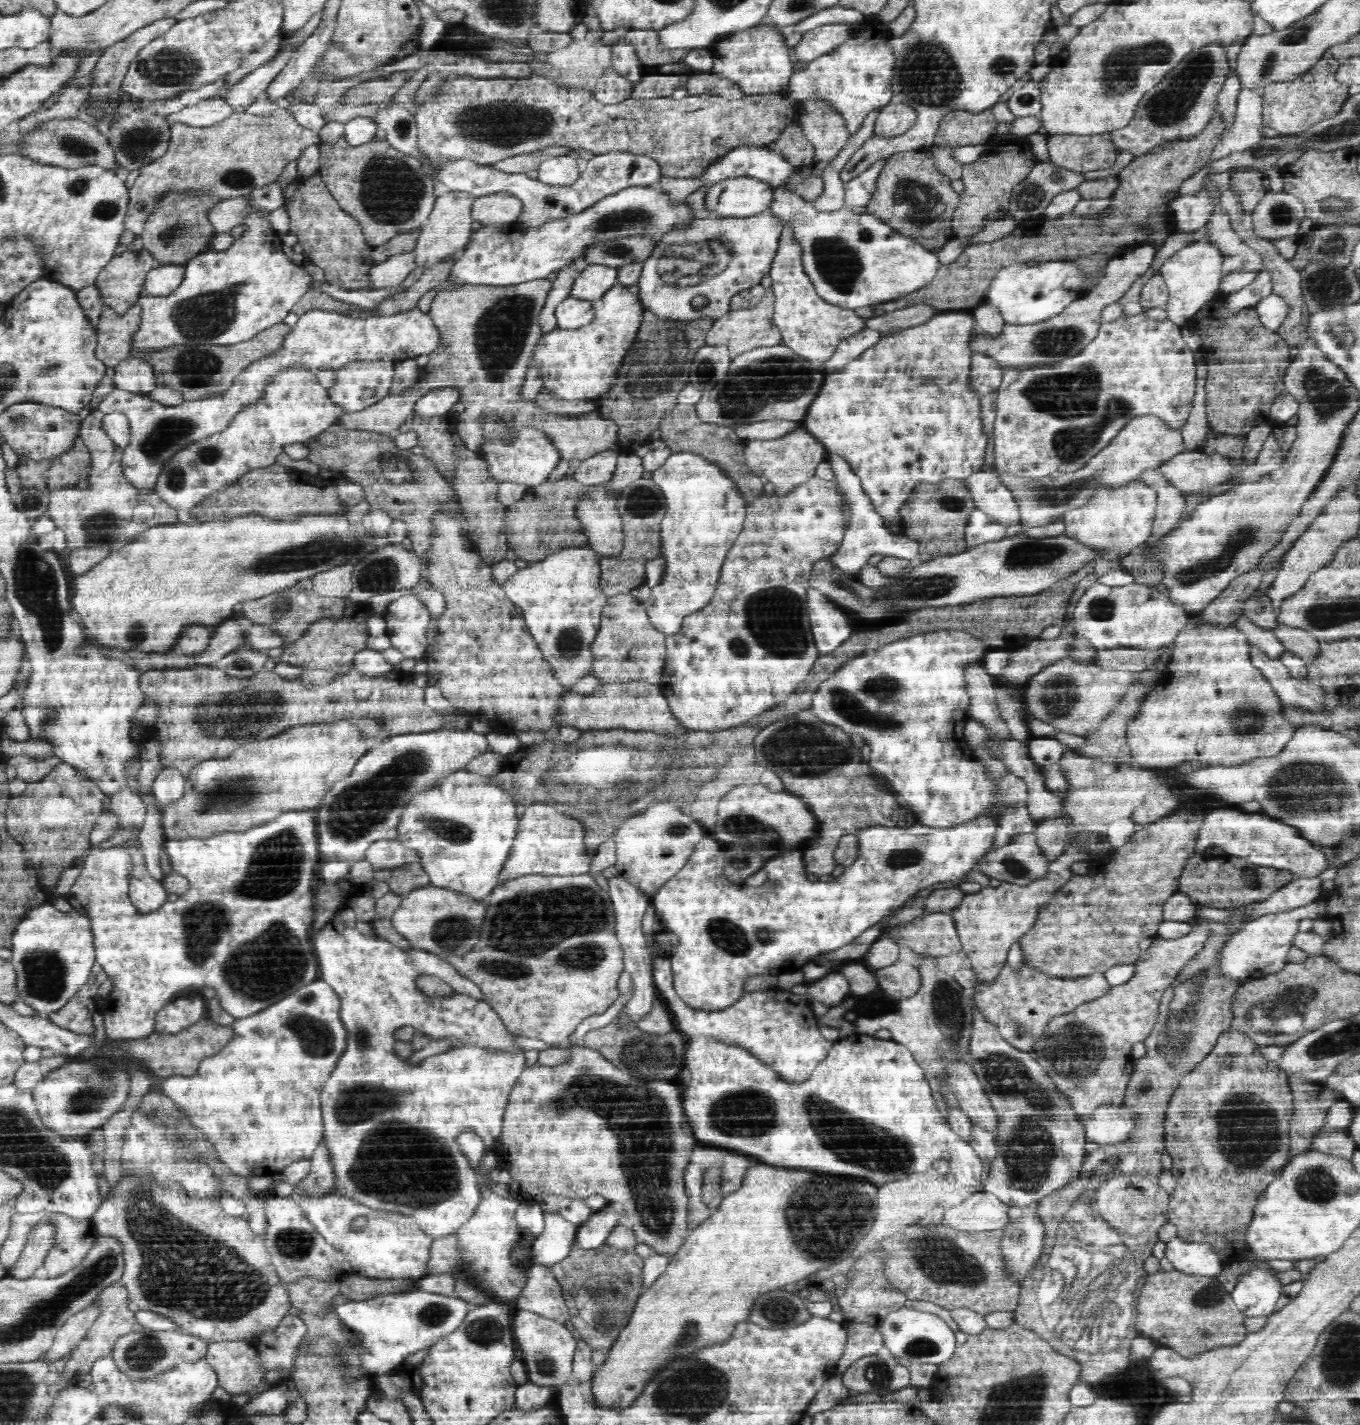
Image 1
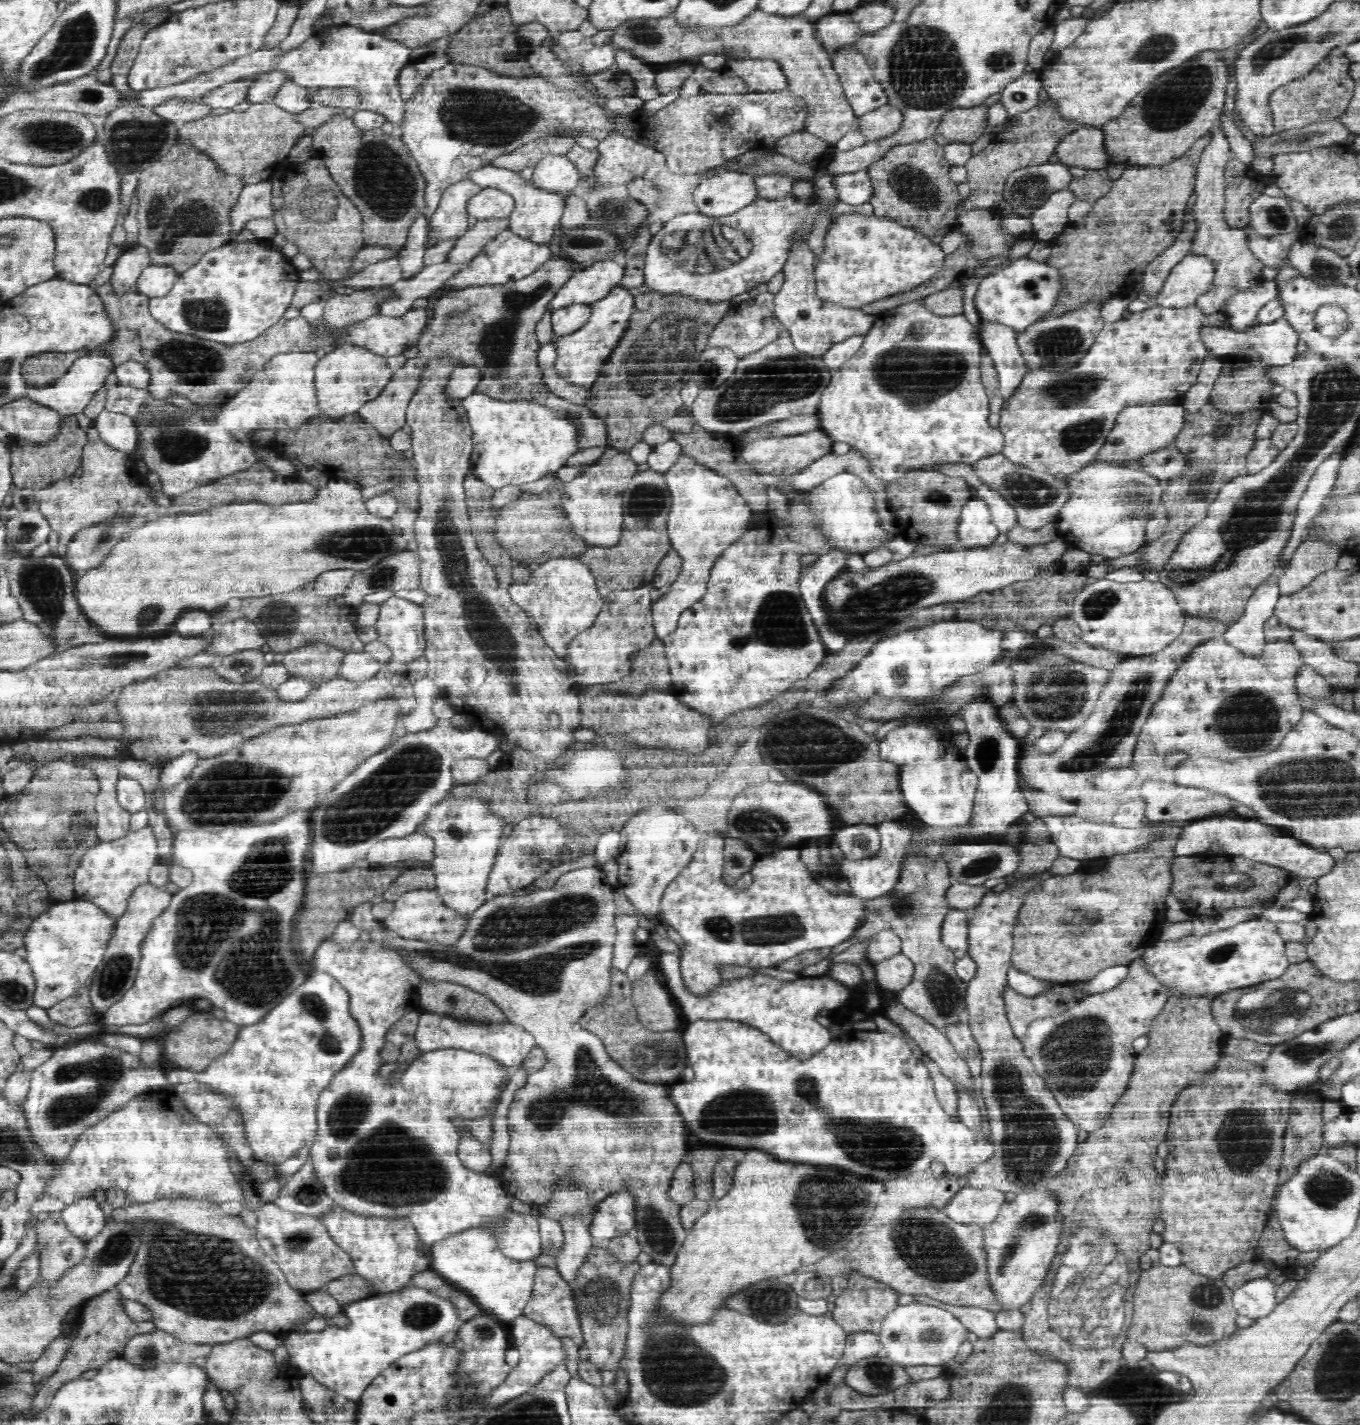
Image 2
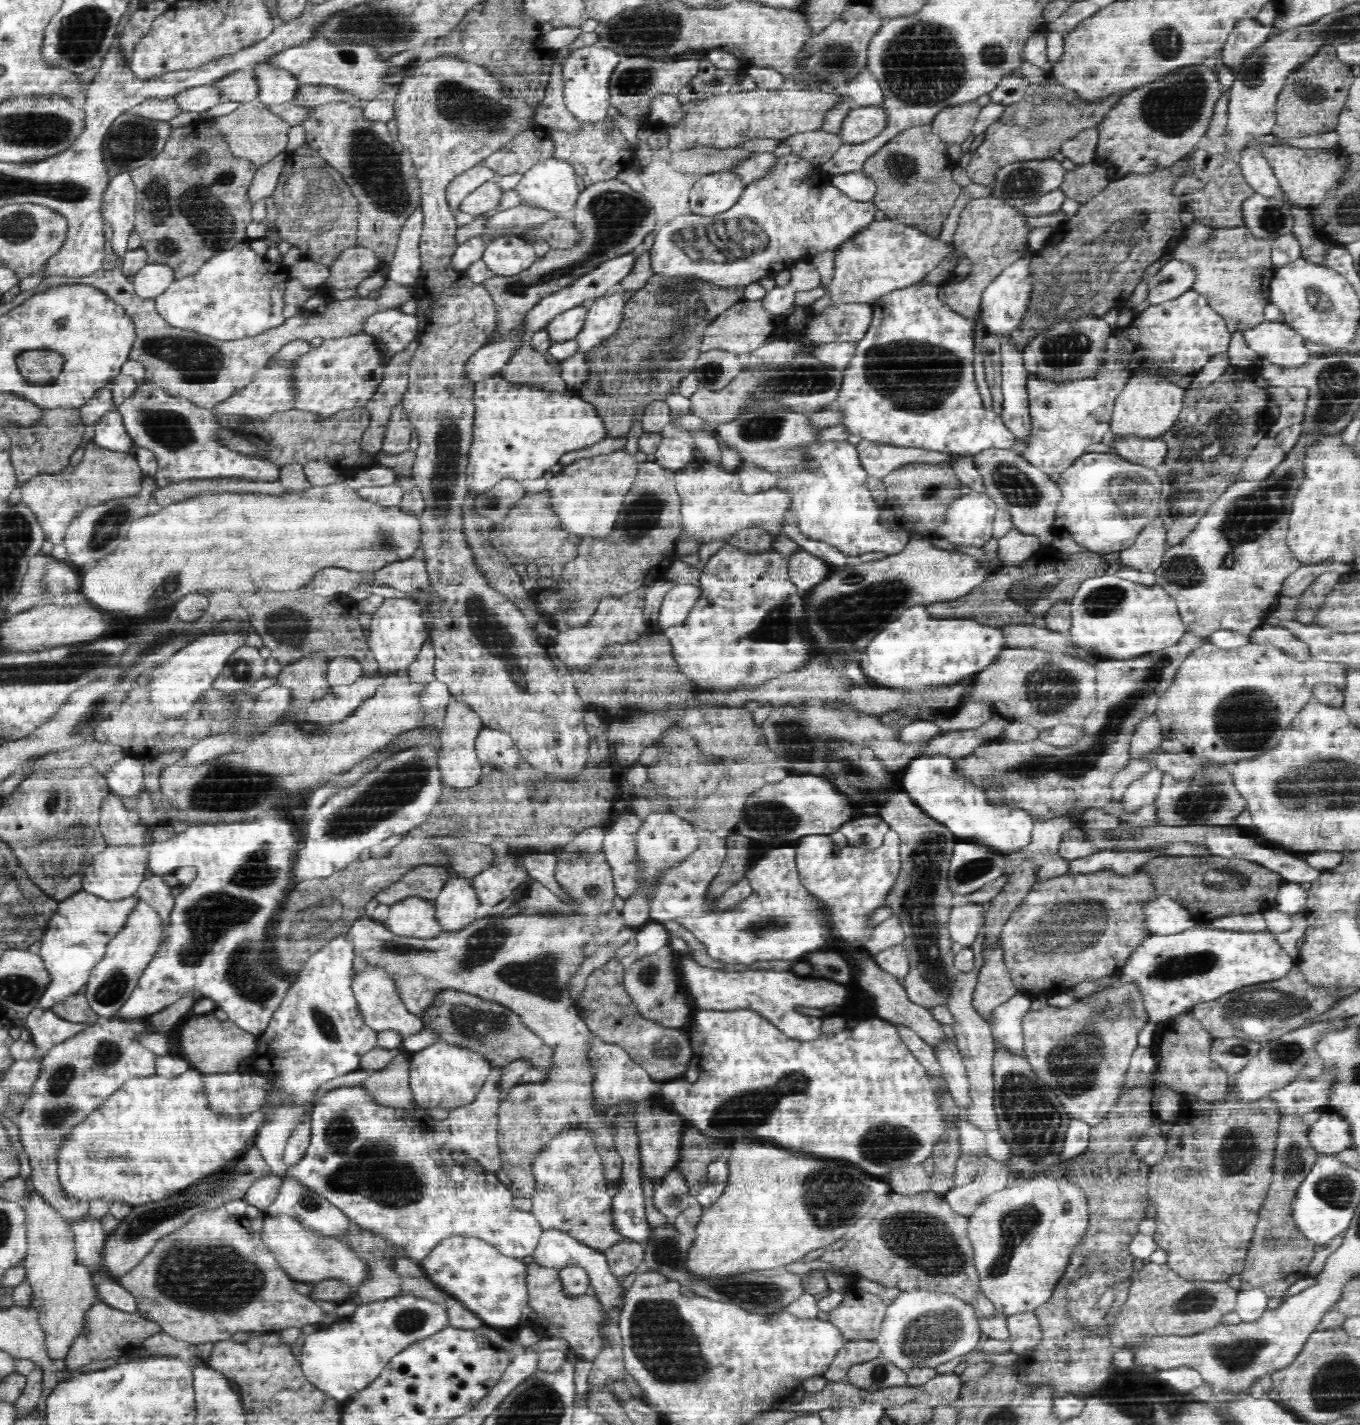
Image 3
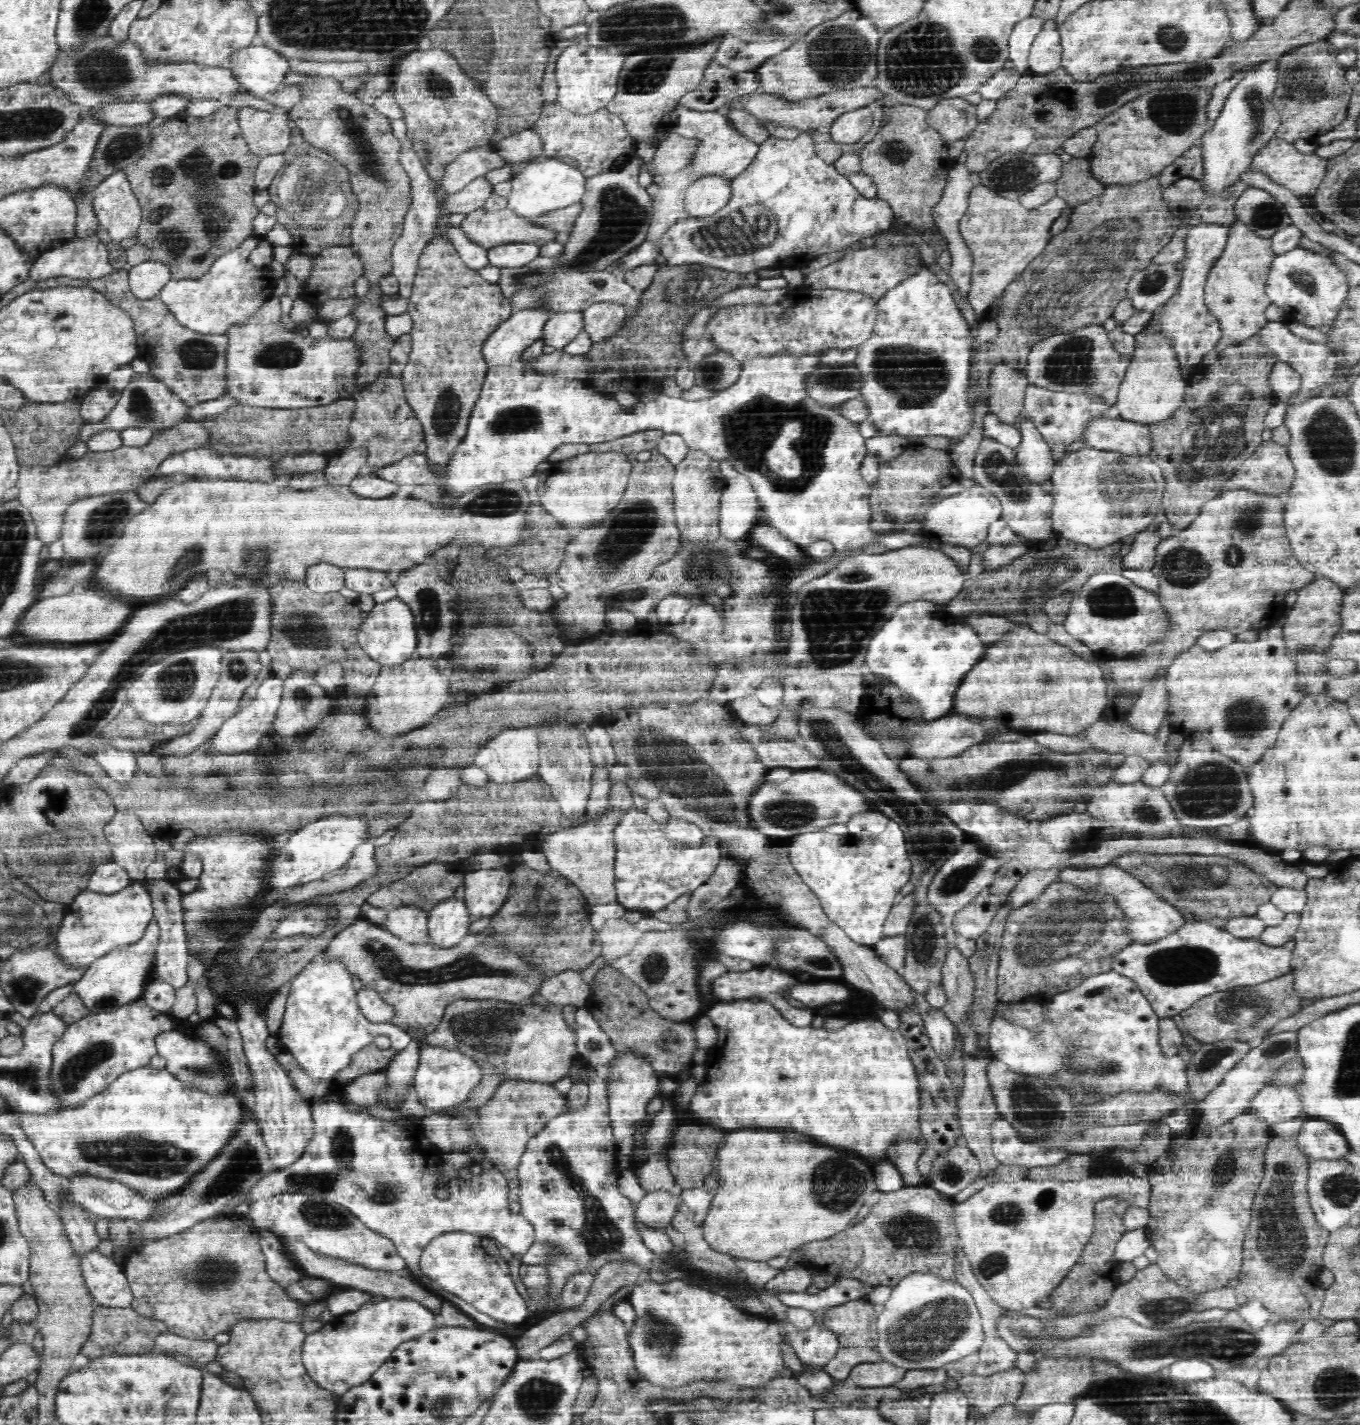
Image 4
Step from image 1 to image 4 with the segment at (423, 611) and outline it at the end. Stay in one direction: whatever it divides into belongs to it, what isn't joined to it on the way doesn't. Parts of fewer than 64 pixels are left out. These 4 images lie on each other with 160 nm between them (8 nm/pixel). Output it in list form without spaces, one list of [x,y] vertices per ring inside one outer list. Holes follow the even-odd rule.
[[[400,598],[378,602],[368,616],[358,626],[358,644],[368,653],[370,658],[380,664],[390,665],[404,662],[406,658],[415,655],[417,646],[416,629],[414,629],[414,617],[411,608]]]

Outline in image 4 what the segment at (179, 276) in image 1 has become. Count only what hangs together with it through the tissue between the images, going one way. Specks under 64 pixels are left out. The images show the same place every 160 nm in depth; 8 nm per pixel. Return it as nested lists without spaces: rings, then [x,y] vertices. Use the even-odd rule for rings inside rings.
[[[150,259],[127,266],[129,287],[132,294],[140,300],[156,296],[171,279],[171,270],[163,262]]]

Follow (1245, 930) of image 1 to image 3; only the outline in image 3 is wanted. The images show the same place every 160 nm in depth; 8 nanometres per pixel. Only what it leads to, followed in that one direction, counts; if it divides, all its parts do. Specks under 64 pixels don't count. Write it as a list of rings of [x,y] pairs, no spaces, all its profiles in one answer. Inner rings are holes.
[[[1194,926],[1175,934],[1156,934],[1146,938],[1124,962],[1120,974],[1134,983],[1140,992],[1141,1006],[1145,1008],[1148,1022],[1158,1025],[1175,1016],[1188,1013],[1196,1004],[1216,1000],[1224,994],[1234,993],[1241,987],[1283,978],[1294,966],[1296,958],[1282,950],[1268,930],[1232,932]]]

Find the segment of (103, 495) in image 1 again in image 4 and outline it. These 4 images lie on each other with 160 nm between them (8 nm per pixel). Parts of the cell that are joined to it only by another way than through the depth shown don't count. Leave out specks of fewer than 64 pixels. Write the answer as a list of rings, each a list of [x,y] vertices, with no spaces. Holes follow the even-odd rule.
[[[182,420],[168,428],[154,430],[147,444],[125,446],[114,451],[86,453],[74,462],[58,463],[51,466],[20,465],[15,486],[19,493],[17,500],[30,513],[36,524],[38,538],[42,542],[54,542],[60,536],[62,518],[66,508],[77,499],[108,494],[108,492],[133,490],[136,485],[158,474],[160,464],[170,456],[188,450],[198,449],[207,441],[206,431],[200,422]]]

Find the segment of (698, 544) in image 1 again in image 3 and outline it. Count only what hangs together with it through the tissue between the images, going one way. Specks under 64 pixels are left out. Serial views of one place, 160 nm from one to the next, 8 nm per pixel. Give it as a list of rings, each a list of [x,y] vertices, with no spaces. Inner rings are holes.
[[[706,465],[700,470],[679,470],[676,486],[682,500],[683,528],[701,536],[704,543],[716,536],[730,534],[748,527],[762,528],[773,538],[782,532],[784,515],[787,514],[790,498],[776,487],[767,488],[752,496],[738,492],[734,474],[726,473],[719,466]],[[677,584],[670,589],[665,594],[659,611],[660,628],[682,626],[700,594],[701,589],[695,585]]]

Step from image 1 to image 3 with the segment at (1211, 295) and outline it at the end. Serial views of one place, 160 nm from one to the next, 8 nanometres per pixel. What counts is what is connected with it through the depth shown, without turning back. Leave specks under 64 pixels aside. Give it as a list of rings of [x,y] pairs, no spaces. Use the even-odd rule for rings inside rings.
[[[1166,257],[1166,261],[1158,272],[1147,274],[1143,278],[1146,283],[1146,298],[1151,305],[1159,305],[1178,298],[1182,292],[1194,284],[1192,267],[1181,260]]]

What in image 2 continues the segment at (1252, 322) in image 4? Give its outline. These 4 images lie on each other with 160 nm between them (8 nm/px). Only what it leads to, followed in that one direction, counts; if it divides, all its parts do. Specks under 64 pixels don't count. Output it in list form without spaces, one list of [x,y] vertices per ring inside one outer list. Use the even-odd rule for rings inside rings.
[[[1221,117],[1208,132],[1210,140],[1202,150],[1201,159],[1195,176],[1195,194],[1197,196],[1192,209],[1196,230],[1190,245],[1188,255],[1200,256],[1208,259],[1214,269],[1212,282],[1208,284],[1206,292],[1202,292],[1196,300],[1198,306],[1210,314],[1227,314],[1229,302],[1245,290],[1254,290],[1263,285],[1262,268],[1265,264],[1250,250],[1250,233],[1248,228],[1232,228],[1224,221],[1224,164],[1231,156],[1231,147],[1221,124]]]

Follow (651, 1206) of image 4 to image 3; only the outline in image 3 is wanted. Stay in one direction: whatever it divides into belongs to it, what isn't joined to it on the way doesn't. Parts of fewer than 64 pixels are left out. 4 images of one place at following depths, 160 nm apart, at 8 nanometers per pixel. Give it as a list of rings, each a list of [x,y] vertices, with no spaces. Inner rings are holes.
[[[672,1170],[654,1183],[652,1204],[662,1216],[672,1222],[683,1210],[694,1205],[695,1199],[689,1194],[682,1175]]]

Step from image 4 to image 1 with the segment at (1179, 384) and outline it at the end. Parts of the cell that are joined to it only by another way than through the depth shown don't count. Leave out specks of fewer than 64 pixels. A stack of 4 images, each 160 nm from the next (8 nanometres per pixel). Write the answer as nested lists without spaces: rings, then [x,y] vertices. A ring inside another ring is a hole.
[[[1138,414],[1130,416],[1120,428],[1117,436],[1097,456],[1090,459],[1084,468],[1077,472],[1062,473],[1058,478],[1051,476],[1038,479],[1018,476],[998,471],[992,464],[984,464],[980,471],[995,474],[1012,493],[1018,506],[1022,524],[1040,526],[1062,520],[1066,510],[1082,507],[1088,494],[1100,484],[1124,484],[1138,479],[1147,469],[1156,469],[1160,464],[1185,450],[1184,438],[1177,428],[1172,428],[1161,416],[1155,414]]]

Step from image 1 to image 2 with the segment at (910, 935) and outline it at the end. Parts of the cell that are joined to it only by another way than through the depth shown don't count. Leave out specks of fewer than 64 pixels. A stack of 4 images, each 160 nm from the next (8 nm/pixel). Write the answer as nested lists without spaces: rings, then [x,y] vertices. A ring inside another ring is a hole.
[[[951,908],[942,928],[942,940],[952,951],[968,951],[970,942],[970,916],[967,909]]]

